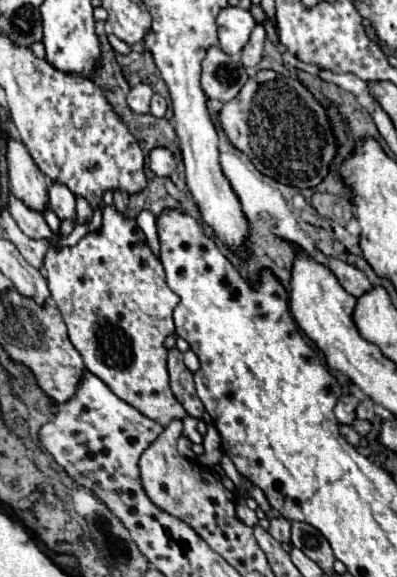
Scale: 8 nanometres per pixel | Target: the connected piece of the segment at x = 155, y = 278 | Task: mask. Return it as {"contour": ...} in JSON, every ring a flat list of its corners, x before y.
{"contour":[[104,206,102,226,82,236,74,246,50,246,44,256,44,268,48,270,50,298,60,308,72,346,80,352,80,356,84,356,84,366,106,382,118,398,160,426,166,428,174,418,184,418,186,412,176,402,168,386,168,350,164,348,164,338,174,334,172,310,178,304,178,296,166,286,164,266,146,244,146,236,138,228,136,220,120,214,114,206]]}

